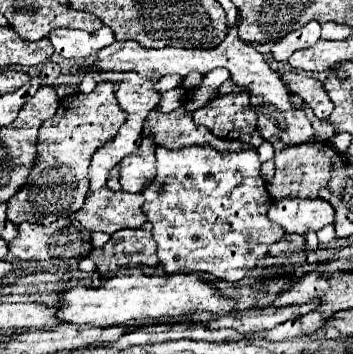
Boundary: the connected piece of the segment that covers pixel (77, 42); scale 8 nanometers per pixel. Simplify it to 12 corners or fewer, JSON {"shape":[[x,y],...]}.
{"shape":[[106,26],[96,32],[56,28],[56,54],[74,60],[94,56],[114,42]]}

